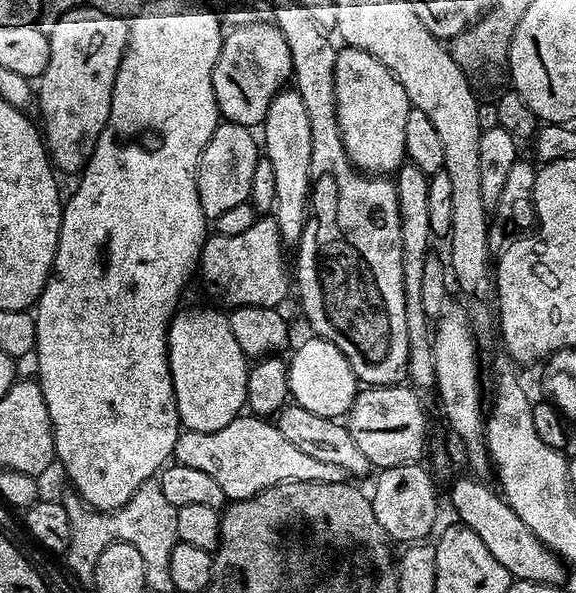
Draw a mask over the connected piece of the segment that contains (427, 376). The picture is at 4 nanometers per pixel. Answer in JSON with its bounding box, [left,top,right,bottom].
[395,163,436,391]

